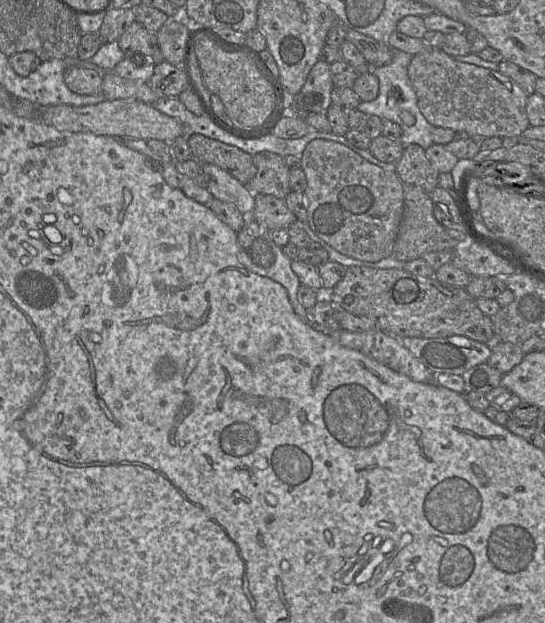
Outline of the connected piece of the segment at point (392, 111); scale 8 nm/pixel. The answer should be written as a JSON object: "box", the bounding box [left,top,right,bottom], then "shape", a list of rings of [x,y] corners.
{"box":[357,49,435,150],"shape":[[[397,49],[392,50],[393,58],[389,64],[371,68],[371,72],[379,80],[378,96],[372,101],[361,101],[357,106],[357,110],[367,115],[378,116],[382,120],[393,121],[402,129],[400,142],[404,146],[417,144],[426,150],[434,144],[432,140],[432,131],[435,127],[432,126],[420,112],[415,90],[407,74],[408,66],[413,55]]]}

